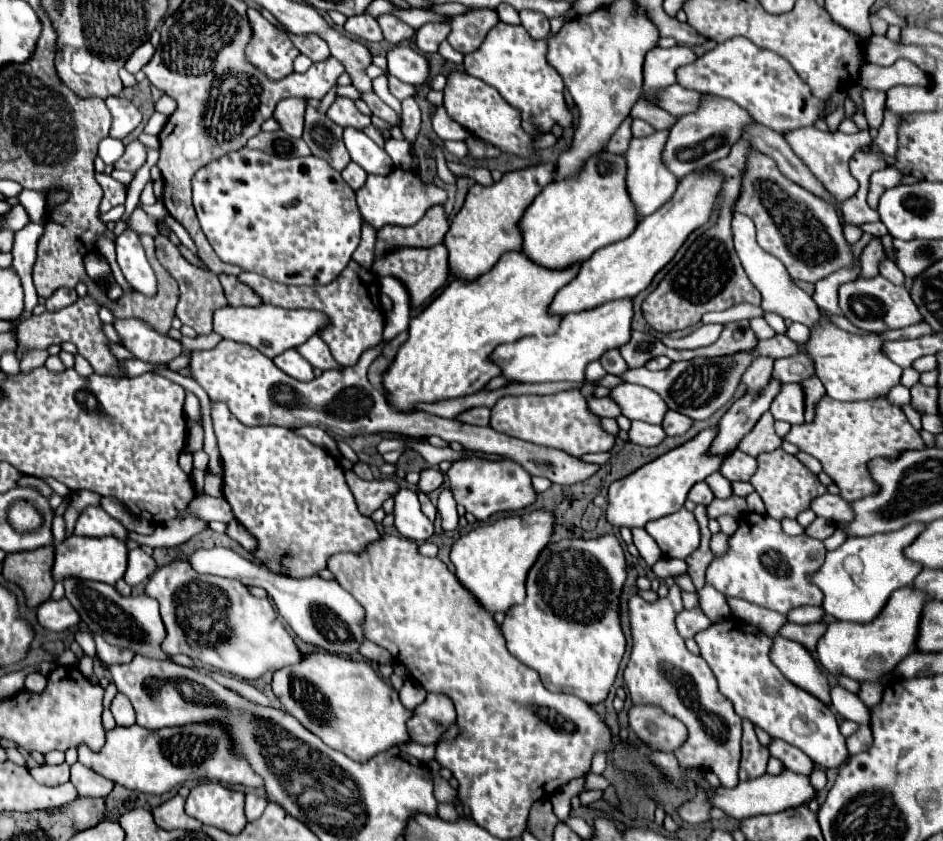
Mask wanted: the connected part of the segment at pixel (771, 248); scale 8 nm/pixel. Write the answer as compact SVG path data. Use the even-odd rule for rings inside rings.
M759 151L749 155L735 211L753 219L761 249L779 257L793 279L819 281L851 263L851 247L843 237L837 211L821 197L783 177L777 163Z

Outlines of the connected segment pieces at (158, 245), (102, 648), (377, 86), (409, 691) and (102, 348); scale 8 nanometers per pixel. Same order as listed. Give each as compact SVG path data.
M157 235L155 237L155 249L157 249L157 259L161 261L161 265L177 279L179 283L179 289L181 289L181 299L179 299L179 305L177 305L177 317L183 325L189 325L193 327L199 335L209 335L213 331L213 313L227 303L225 299L225 293L221 289L221 283L219 283L219 277L211 271L203 271L195 265L191 265L177 249L177 245L173 245L167 237L163 235Z
M93 633L93 641L97 645L97 657L105 663L129 663L137 653L129 653L129 649L117 649L115 645L109 645L105 639L99 639L97 633Z
M382 75L375 78L372 84L374 93L401 117L401 102L390 93L387 76Z
M405 681L405 685L403 685L403 689L399 691L399 699L401 699L401 703L407 707L407 709L415 709L419 703L423 703L423 699L425 699L425 689L419 685L419 683L415 683L415 681Z
M85 295L79 301L75 301L73 305L55 311L55 313L43 313L43 315L33 315L27 317L25 321L21 321L17 325L17 337L19 337L19 347L21 349L47 349L49 345L61 345L65 341L71 341L79 355L85 357L91 367L95 369L97 375L111 375L111 377L123 377L125 371L119 363L119 359L109 351L109 339L103 333L103 323L99 319L99 309L101 305L97 305L97 301L93 301L93 297Z

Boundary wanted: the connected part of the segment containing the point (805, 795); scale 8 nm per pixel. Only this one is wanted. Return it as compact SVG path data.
M783 771L779 775L761 775L757 779L751 781L743 781L733 789L727 787L719 787L717 791L709 791L713 807L721 807L727 815L735 817L735 819L745 819L745 817L755 817L755 815L765 815L765 813L779 813L791 807L799 807L801 803L809 801L815 797L813 787L809 785L809 777L799 775L799 773L791 773L791 771Z

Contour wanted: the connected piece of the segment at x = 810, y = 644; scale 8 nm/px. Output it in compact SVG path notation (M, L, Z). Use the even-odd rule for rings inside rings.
M787 623L779 633L787 639L799 641L801 645L805 645L811 653L815 653L817 641L823 637L827 629L827 623L807 623L807 625L797 625L797 623Z

